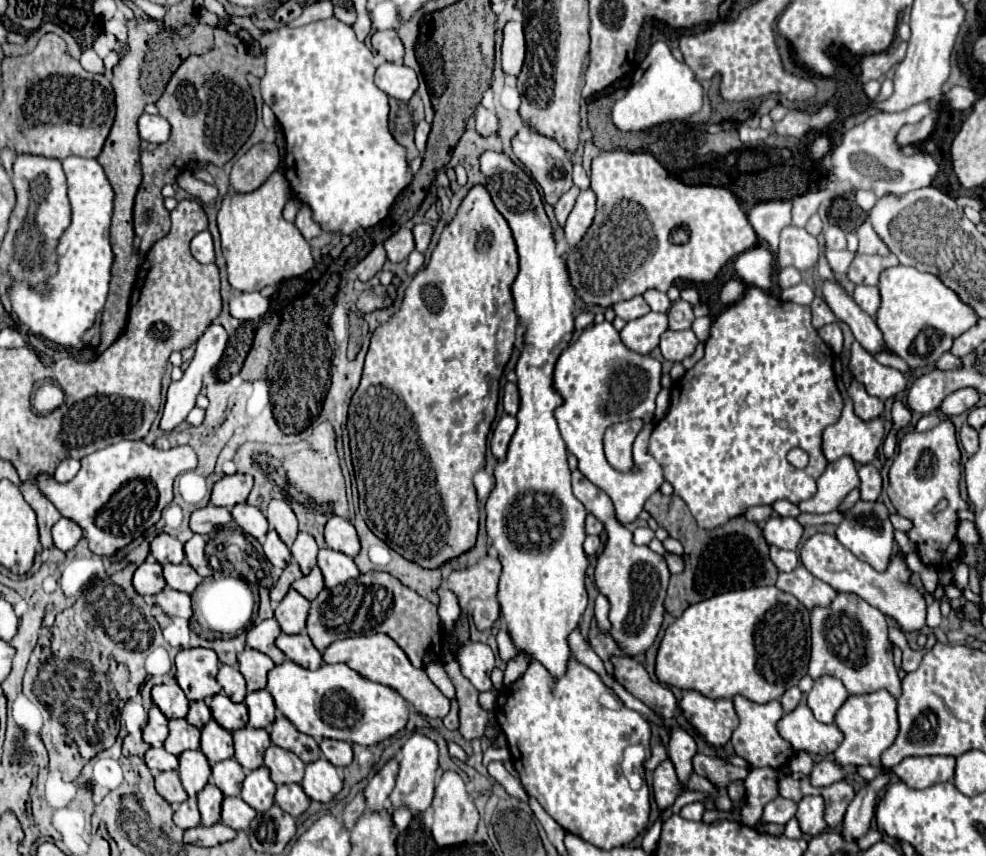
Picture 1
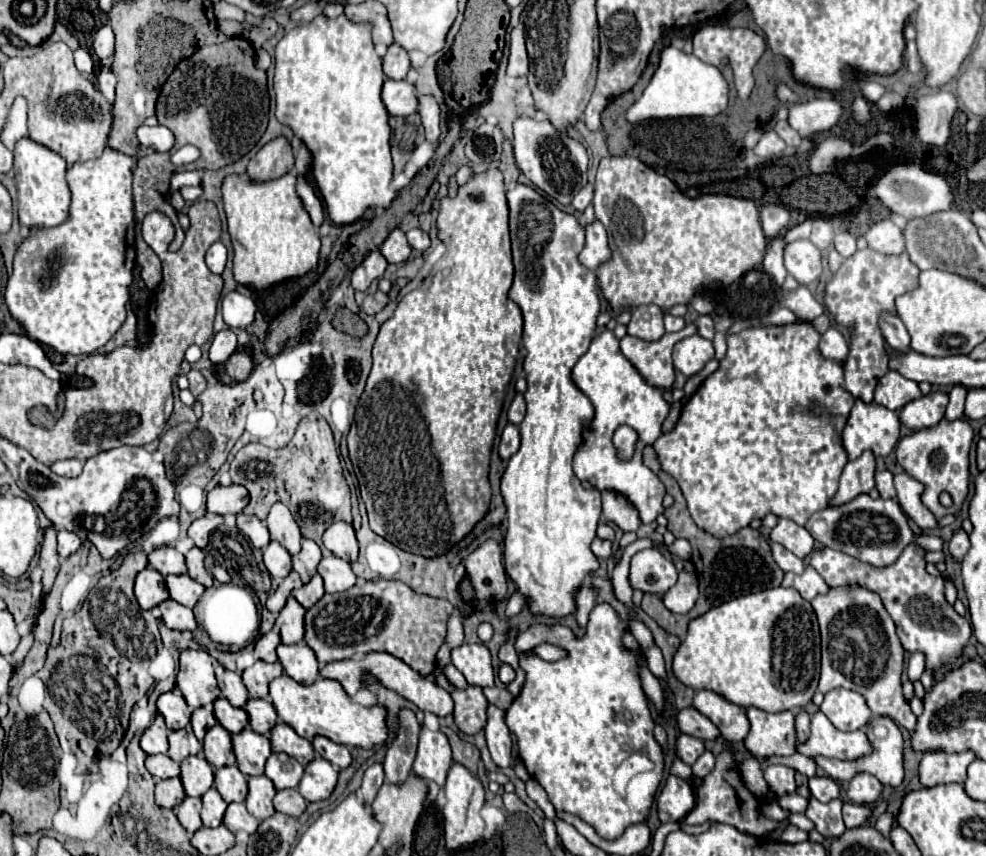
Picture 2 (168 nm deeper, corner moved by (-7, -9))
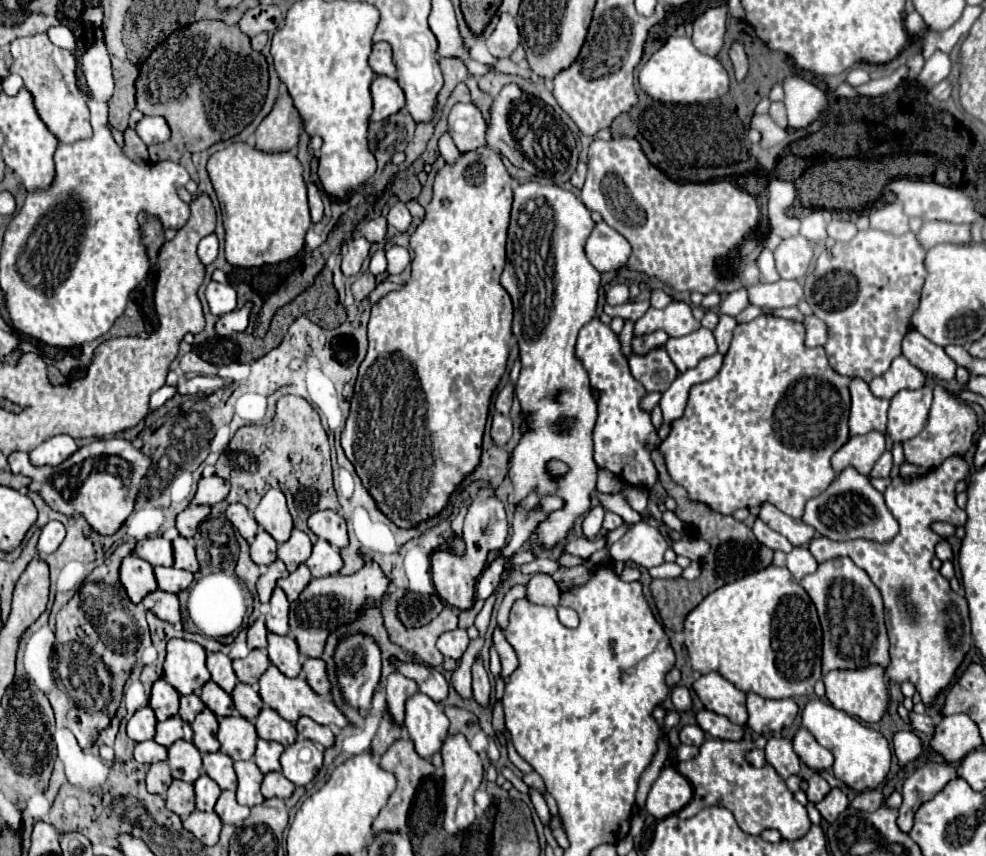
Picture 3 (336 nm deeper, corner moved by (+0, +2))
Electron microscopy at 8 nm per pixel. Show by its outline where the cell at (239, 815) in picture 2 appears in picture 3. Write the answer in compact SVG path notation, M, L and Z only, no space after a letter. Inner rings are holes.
M222 792L218 802L216 802L216 808L214 812L220 816L220 820L224 824L234 824L234 826L240 826L240 822L244 822L250 814L250 808L248 806L240 806L236 802L236 794L234 792Z

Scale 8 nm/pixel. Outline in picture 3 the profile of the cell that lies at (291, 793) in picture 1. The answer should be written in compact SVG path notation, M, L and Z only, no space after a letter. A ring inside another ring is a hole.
M268 772L264 776L264 782L262 782L262 796L264 798L290 798L290 794L294 792L294 784L284 778L282 772Z

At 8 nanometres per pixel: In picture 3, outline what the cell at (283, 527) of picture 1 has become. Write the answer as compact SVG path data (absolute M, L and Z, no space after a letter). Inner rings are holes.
M270 490L254 510L256 522L278 542L286 542L292 532L292 516L286 508L286 498L280 490Z

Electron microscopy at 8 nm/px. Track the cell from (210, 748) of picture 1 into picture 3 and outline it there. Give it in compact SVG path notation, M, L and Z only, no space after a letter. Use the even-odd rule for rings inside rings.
M204 708L194 724L192 724L192 730L194 730L194 746L206 754L206 752L218 752L220 750L220 742L216 738L216 732L218 732L218 720L216 716L212 714L212 710Z

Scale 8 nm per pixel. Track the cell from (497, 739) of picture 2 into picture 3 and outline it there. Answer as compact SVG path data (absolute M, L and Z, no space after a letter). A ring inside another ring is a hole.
M482 660L474 662L474 666L472 666L472 690L474 690L474 700L480 706L490 704L490 680L482 666Z

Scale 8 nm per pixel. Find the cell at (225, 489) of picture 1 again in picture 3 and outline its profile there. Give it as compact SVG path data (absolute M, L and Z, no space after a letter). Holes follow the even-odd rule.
M210 476L210 478L200 478L198 482L198 490L194 496L194 504L208 504L214 506L222 500L226 500L230 492L230 482L226 482L220 476Z

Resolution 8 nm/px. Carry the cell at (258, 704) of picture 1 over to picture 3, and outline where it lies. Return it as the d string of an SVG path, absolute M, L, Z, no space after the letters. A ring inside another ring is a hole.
M242 682L236 684L236 688L234 688L234 692L232 692L232 698L234 698L236 710L238 710L246 720L250 720L250 722L256 720L256 716L260 714L262 706L264 706L260 694L258 694L252 686L242 684Z

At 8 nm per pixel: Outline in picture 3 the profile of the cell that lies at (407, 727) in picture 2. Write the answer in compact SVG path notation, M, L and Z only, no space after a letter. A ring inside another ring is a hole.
M392 672L388 676L386 684L386 706L392 722L396 726L404 726L404 714L406 714L406 700L418 692L416 682L404 678L400 672Z

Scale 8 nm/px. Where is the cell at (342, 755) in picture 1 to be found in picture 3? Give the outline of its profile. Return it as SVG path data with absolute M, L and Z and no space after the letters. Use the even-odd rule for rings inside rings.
M302 716L298 722L296 722L296 728L298 728L298 734L324 746L324 748L330 748L334 746L334 732L328 728L328 726L322 726L318 722L314 722L312 718L306 718Z

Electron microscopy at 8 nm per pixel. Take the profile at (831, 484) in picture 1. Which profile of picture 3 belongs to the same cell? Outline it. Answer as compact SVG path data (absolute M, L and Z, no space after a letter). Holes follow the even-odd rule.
M868 432L864 436L852 436L834 456L832 456L832 468L836 474L840 474L844 468L856 468L860 474L868 476L874 462L880 458L880 454L886 450L884 436L880 432Z

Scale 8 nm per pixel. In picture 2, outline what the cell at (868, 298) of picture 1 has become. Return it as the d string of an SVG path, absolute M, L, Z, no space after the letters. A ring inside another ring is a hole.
M883 315L881 317L881 329L887 339L887 345L895 349L897 353L907 353L911 347L911 337L903 325L903 321L897 315Z

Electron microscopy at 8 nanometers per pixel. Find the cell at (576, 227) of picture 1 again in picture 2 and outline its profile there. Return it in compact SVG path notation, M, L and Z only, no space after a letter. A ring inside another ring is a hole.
M595 221L593 225L585 225L585 235L587 235L587 241L585 241L585 249L579 255L579 261L589 269L597 269L599 265L611 259L607 231L599 221Z

